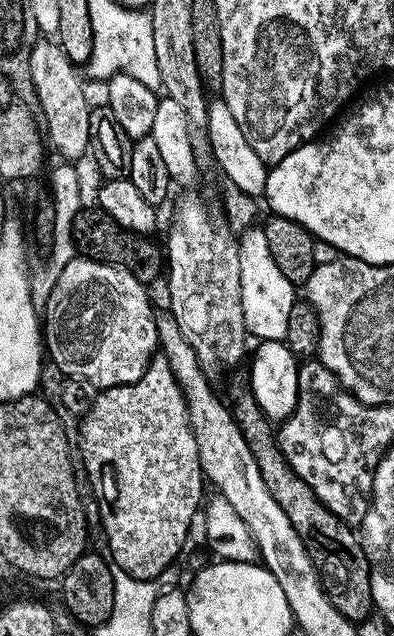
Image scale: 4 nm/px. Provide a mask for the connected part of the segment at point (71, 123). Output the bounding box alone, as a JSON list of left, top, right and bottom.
[29,38,91,162]

